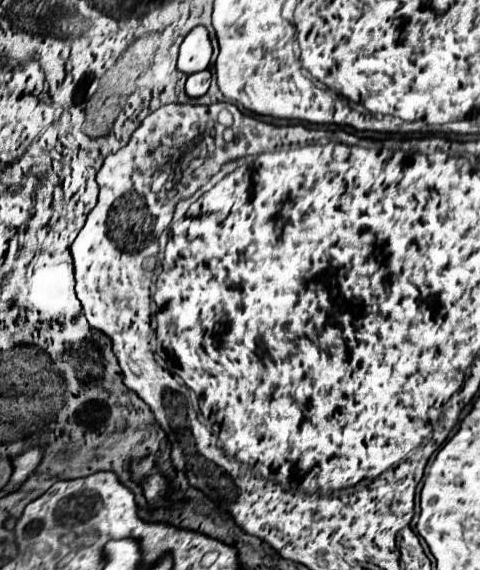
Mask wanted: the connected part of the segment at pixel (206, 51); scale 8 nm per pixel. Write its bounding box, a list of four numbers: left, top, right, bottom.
[177,26,211,74]

